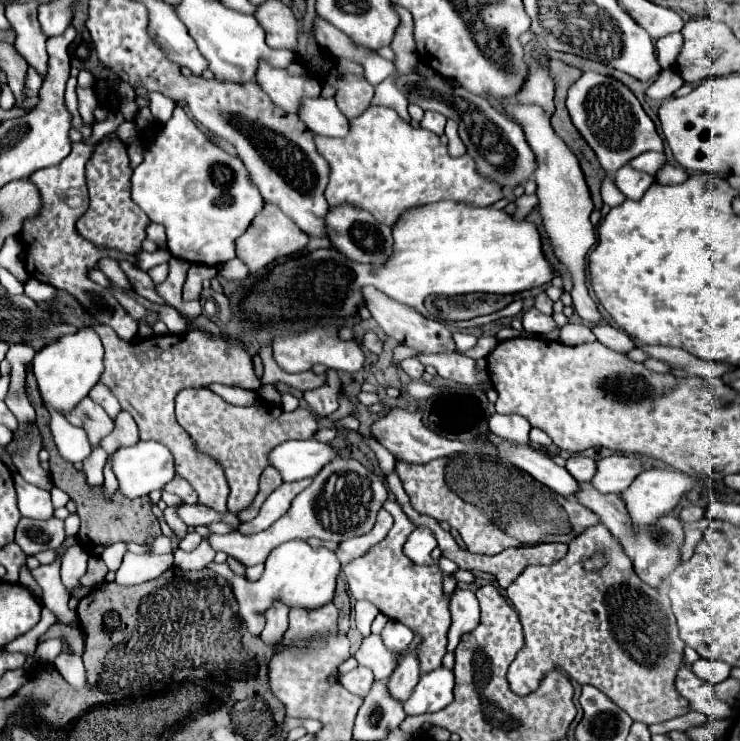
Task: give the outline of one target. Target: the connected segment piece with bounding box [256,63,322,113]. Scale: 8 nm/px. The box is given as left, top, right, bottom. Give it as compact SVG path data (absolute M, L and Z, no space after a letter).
M270 63L258 65L256 81L286 113L296 113L302 97L318 97L322 91L322 85L316 77L290 75L286 69L270 67Z

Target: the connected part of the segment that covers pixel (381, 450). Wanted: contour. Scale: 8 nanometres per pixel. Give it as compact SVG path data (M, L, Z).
M366 437L364 439L370 447L372 447L372 451L376 453L376 457L378 457L378 463L380 463L380 467L382 467L382 471L384 473L390 473L392 471L392 467L396 465L396 459L394 459L394 455L386 449L386 447L382 447L376 439L370 439L370 437Z

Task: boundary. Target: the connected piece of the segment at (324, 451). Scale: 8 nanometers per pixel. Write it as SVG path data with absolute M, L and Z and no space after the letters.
M286 441L270 453L270 463L280 471L284 481L314 477L324 465L338 457L338 451L322 441Z

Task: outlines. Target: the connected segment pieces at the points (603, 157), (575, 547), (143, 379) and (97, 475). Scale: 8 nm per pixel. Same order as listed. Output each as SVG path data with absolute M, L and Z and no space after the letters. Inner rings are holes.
M586 71L578 81L570 85L566 107L570 111L572 123L588 141L588 145L594 149L606 173L618 171L630 159L638 157L644 151L662 153L664 149L652 119L644 113L636 95L618 79L600 75L596 71Z
M596 523L582 535L574 537L568 543L568 553L558 563L526 567L506 589L506 597L518 611L524 627L524 647L518 651L506 675L514 693L530 695L534 689L538 689L540 679L546 673L558 669L580 685L600 689L634 721L642 721L646 725L662 723L690 711L688 701L674 687L674 675L682 665L684 641L678 637L670 599L636 577L628 555L602 523ZM602 549L608 557L608 565L598 573L584 571L582 557Z
M96 325L94 327L104 343L104 373L100 377L112 393L118 397L122 409L126 409L136 425L140 439L152 439L164 443L176 461L176 473L188 479L188 483L198 493L198 503L206 505L218 513L226 513L226 497L228 483L224 473L214 459L194 451L194 441L186 431L182 431L180 423L174 415L174 397L178 391L188 387L208 387L210 383L222 383L230 387L244 387L258 391L260 379L254 375L252 355L248 347L240 343L232 343L228 335L206 335L202 331L190 331L186 335L162 335L150 337L142 343L122 341L112 327Z
M96 447L92 451L92 455L84 461L84 471L86 471L86 477L88 477L88 483L92 485L100 485L104 481L102 477L102 469L104 469L104 463L106 463L106 457L108 453L102 449L102 447Z

